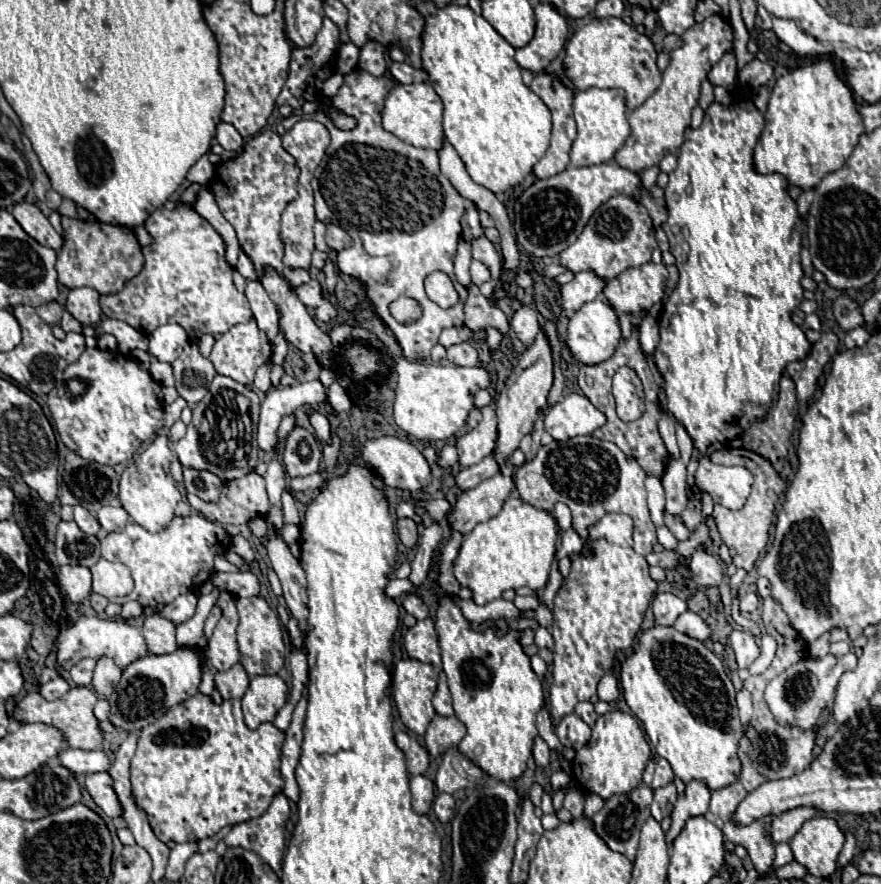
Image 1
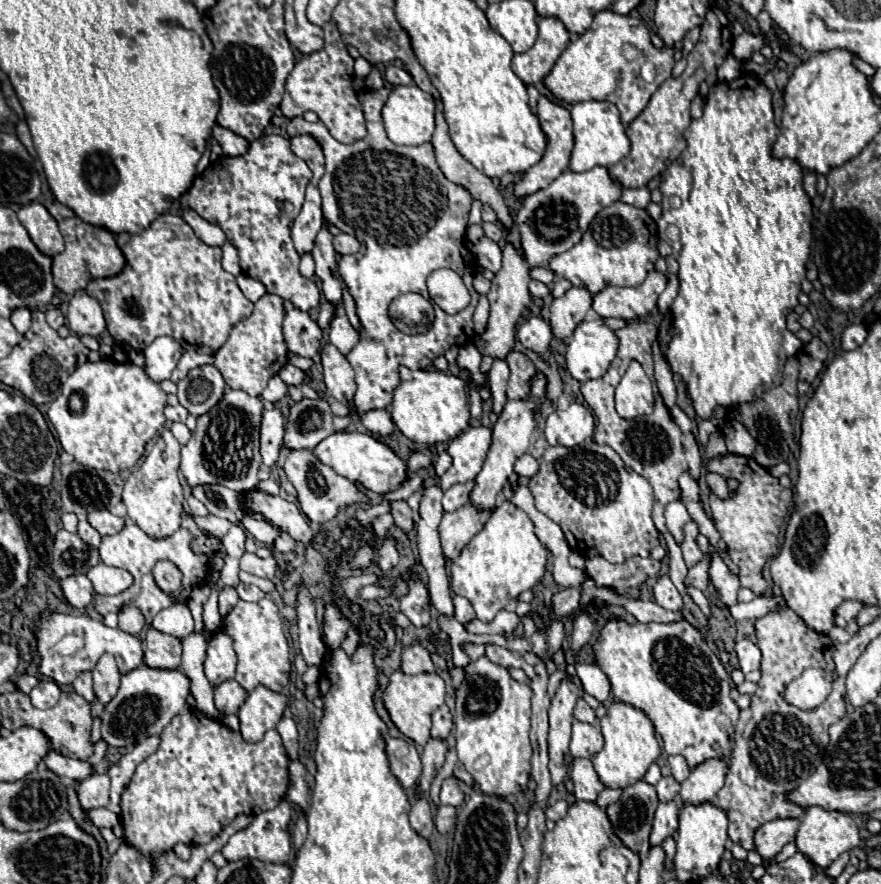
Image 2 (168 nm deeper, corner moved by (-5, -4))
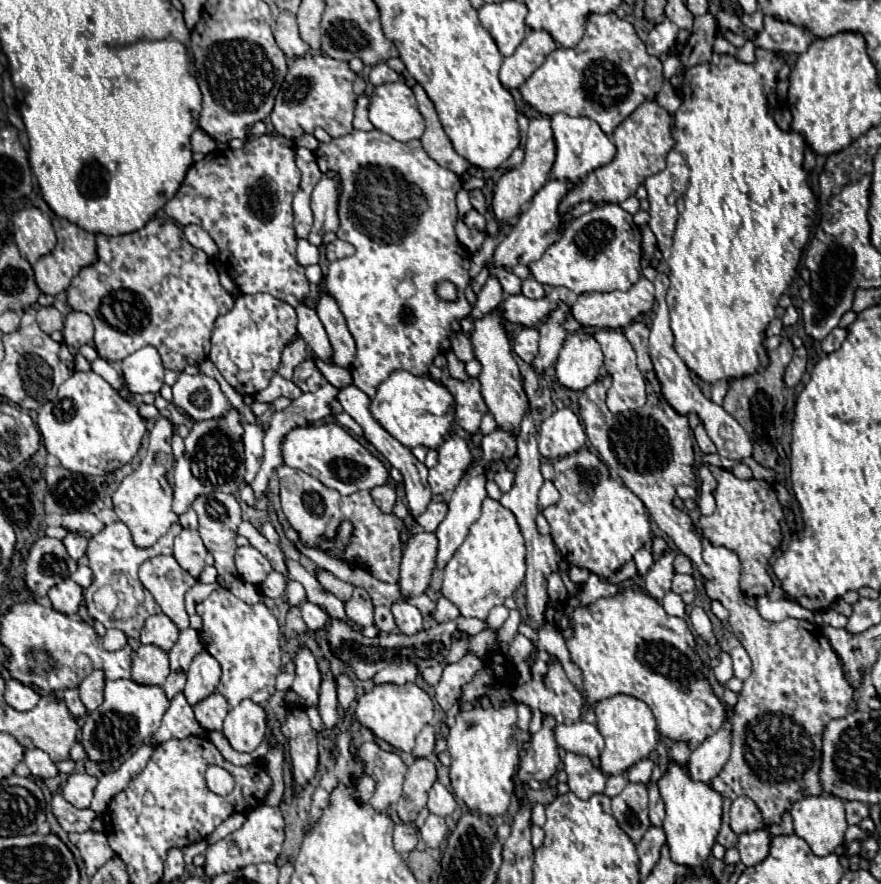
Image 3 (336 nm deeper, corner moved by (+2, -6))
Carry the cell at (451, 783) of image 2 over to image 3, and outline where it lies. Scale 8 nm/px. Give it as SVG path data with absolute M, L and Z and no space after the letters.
M435 782L435 784L431 786L431 790L429 790L427 810L429 810L431 814L437 814L437 816L445 818L445 816L449 816L449 814L455 810L455 806L457 806L457 804L455 804L453 794L451 794L443 784Z

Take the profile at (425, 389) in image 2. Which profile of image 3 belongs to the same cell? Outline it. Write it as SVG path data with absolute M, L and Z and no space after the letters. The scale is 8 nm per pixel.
M407 370L393 372L377 388L375 398L371 398L369 410L373 418L407 448L427 446L435 450L443 442L455 420L455 406L449 390L429 376L413 376Z

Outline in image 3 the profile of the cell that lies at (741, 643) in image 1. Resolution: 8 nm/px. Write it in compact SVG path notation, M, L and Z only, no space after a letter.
M737 646L737 648L731 652L731 658L733 658L735 678L739 678L739 680L749 678L749 674L751 674L751 658L749 658L749 654L745 652L745 648L743 648L743 646Z

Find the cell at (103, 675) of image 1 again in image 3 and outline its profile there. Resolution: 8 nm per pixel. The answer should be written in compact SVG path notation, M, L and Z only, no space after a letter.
M93 670L79 686L79 698L89 712L93 712L103 702L103 686L105 676L101 670Z

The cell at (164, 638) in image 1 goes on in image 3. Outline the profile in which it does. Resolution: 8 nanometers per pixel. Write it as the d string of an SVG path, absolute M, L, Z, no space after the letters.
M141 646L133 656L131 680L143 686L163 686L169 676L167 654L157 646Z

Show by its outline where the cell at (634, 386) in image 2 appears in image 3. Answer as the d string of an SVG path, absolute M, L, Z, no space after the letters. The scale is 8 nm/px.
M595 330L595 340L599 342L603 356L605 356L605 370L609 372L613 384L607 390L607 406L611 412L621 414L627 410L637 410L646 403L646 386L641 372L637 370L637 362L635 362L635 352L633 346L629 344L629 340L625 338L625 334L621 330Z

